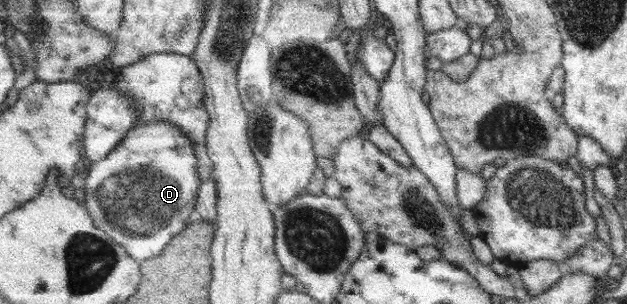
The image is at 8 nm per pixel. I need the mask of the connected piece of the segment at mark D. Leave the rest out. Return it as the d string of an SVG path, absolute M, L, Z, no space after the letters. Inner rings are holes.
M144 123L132 129L122 142L106 157L93 162L85 173L86 197L84 204L98 227L112 236L119 245L136 259L144 261L160 255L183 229L196 219L196 200L201 187L199 158L194 151L194 143L184 131L172 123Z

